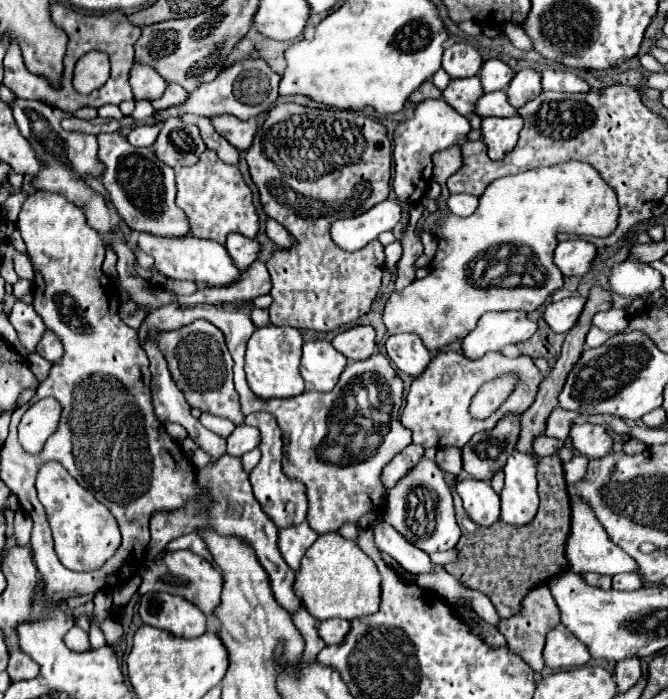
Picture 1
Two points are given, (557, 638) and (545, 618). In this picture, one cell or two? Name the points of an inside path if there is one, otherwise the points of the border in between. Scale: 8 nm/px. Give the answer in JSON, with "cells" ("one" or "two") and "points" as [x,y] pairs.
{"cells":"two","points":[[545,668],[543,650],[546,644],[546,637],[548,636],[548,633],[550,633],[550,631],[556,627],[556,625],[560,624]]}

